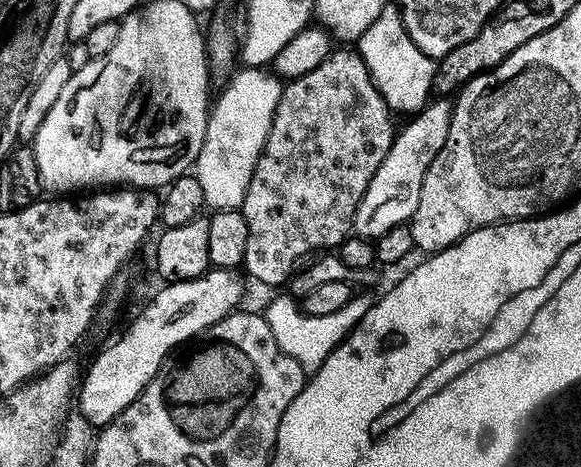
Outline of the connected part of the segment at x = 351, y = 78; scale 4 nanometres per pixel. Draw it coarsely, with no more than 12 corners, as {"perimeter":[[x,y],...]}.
{"perimeter":[[353,48],[285,82],[241,211],[249,280],[337,250],[393,145]]}

